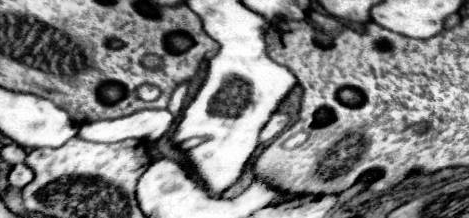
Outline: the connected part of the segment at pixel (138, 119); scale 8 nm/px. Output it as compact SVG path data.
M143 109L109 121L85 123L79 127L79 137L87 141L123 141L123 139L139 139L139 141L159 141L173 125L173 115L167 109Z

